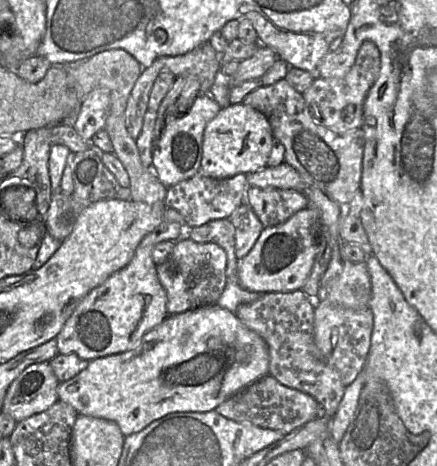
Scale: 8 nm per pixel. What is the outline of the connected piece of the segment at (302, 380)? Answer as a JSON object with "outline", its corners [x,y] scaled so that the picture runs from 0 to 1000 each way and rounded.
{"outline":[[[689,622],[666,627],[620,627],[600,633],[577,650],[554,652],[540,665],[540,680],[570,706],[593,717],[616,751],[616,798],[645,826],[714,850],[735,871],[737,886],[762,897],[789,830],[771,794],[753,785],[732,764],[719,734],[719,665],[705,635]]]}

